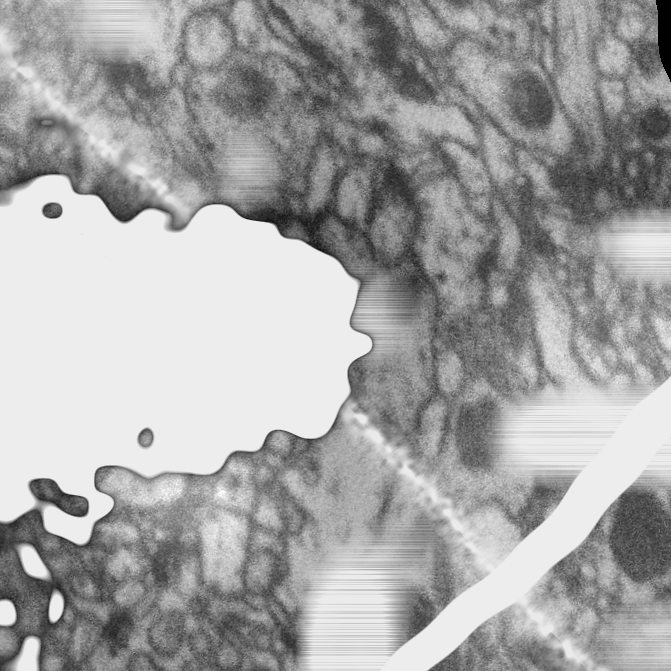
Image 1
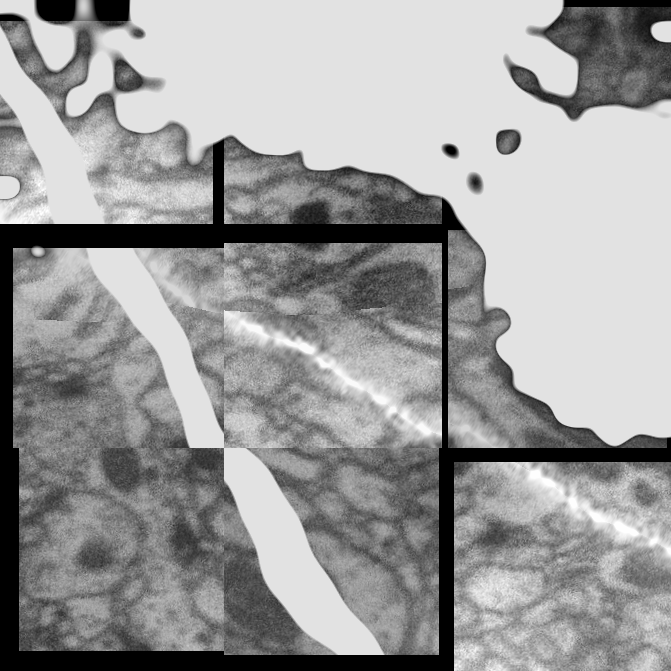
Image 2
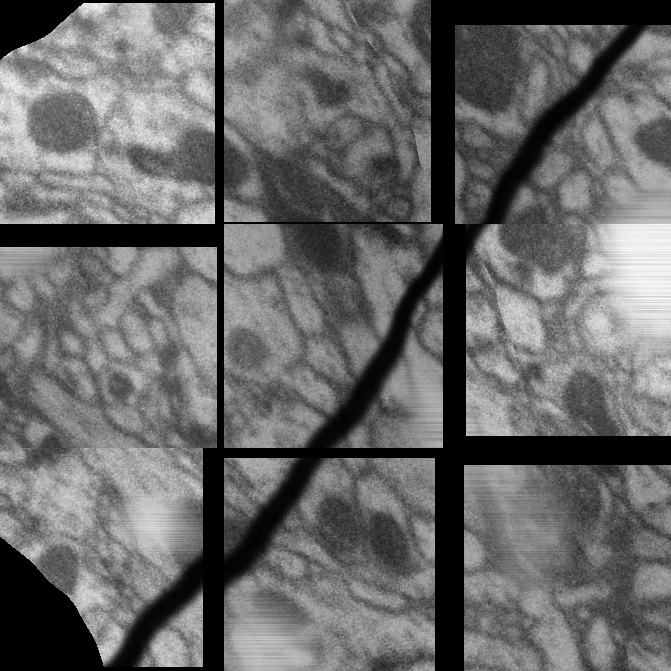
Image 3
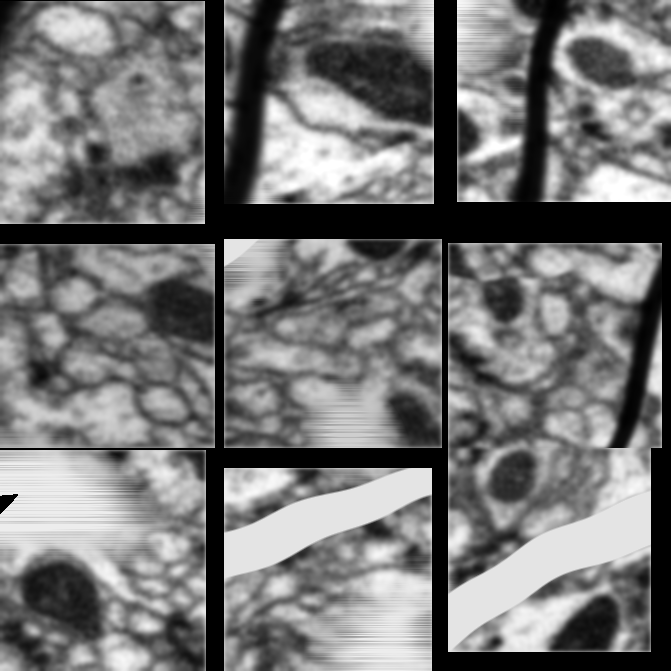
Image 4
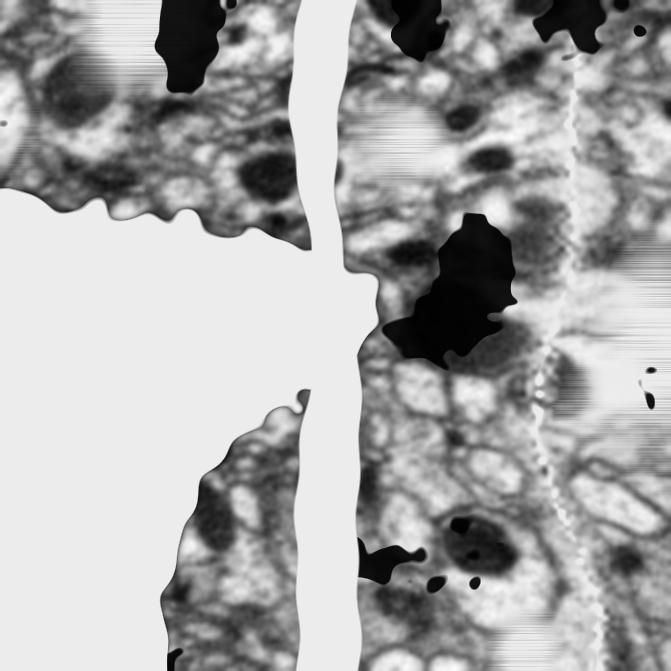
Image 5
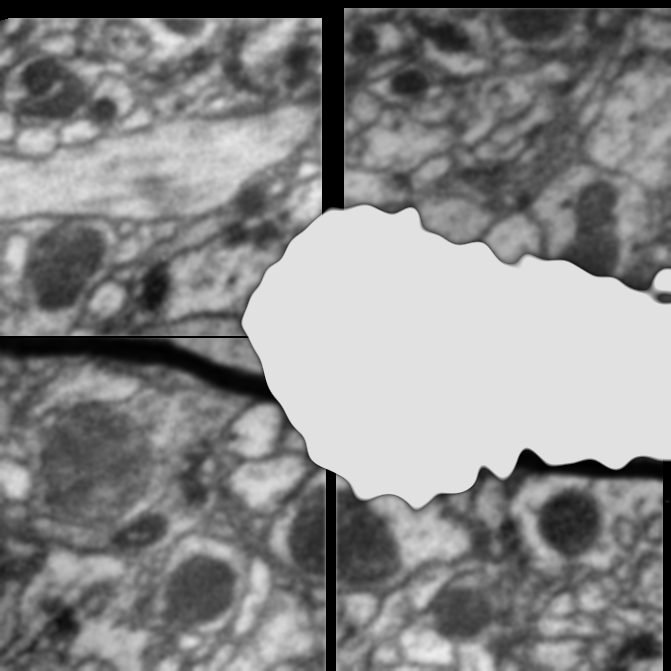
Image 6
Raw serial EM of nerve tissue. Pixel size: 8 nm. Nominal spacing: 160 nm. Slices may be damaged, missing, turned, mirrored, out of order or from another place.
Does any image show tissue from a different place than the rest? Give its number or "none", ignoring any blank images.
none

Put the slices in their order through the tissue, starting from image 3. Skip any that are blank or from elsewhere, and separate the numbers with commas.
3, 6, 1, 2, 4, 5

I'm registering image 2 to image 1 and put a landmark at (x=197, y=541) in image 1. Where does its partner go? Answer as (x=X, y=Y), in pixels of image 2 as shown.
(x=458, y=602)

